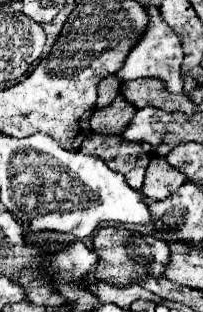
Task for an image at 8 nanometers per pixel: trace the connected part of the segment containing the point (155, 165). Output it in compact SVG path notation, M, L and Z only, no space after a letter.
M153 157L145 173L141 193L155 201L163 201L169 195L173 195L183 183L185 183L183 173L179 175L175 173L175 169L167 169L165 157Z

